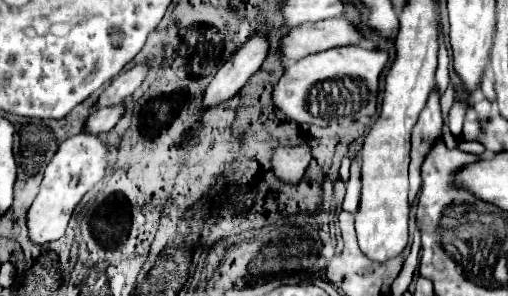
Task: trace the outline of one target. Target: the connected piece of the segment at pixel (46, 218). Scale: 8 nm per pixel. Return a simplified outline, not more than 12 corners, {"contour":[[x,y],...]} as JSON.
{"contour":[[68,137],[28,211],[34,243],[64,235],[82,197],[102,181],[108,145]]}

